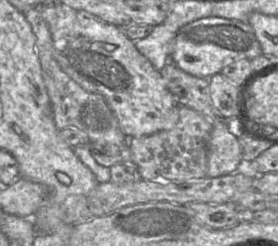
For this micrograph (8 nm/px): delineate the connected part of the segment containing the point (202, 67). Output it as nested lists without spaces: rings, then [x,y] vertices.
[[[206,17],[184,25],[172,41],[170,60],[181,70],[196,77],[209,78],[238,59],[251,60],[262,55],[252,27],[247,22],[221,17]]]

